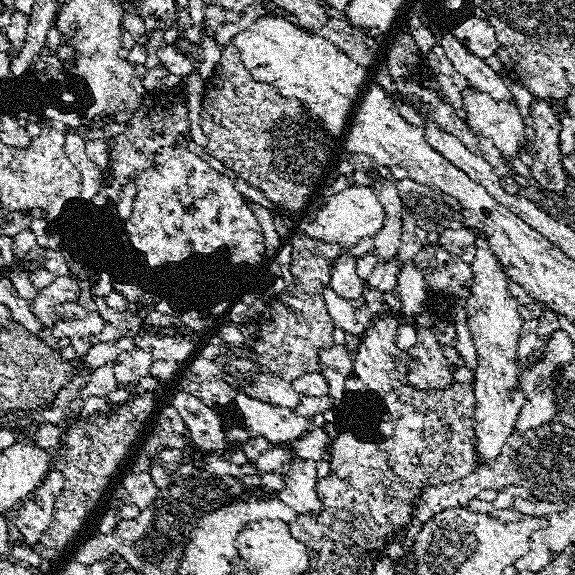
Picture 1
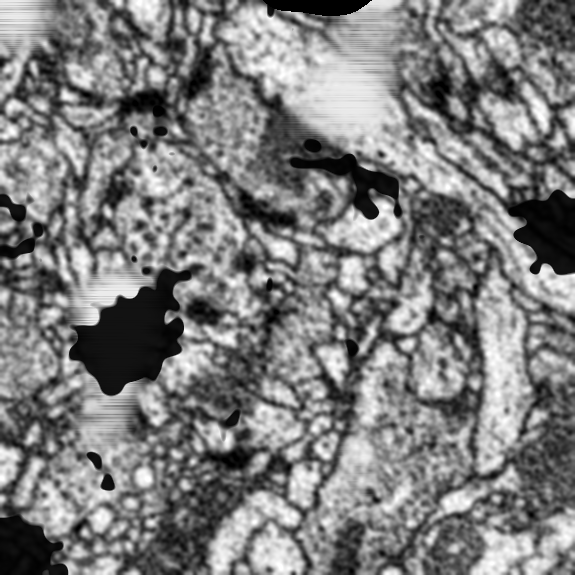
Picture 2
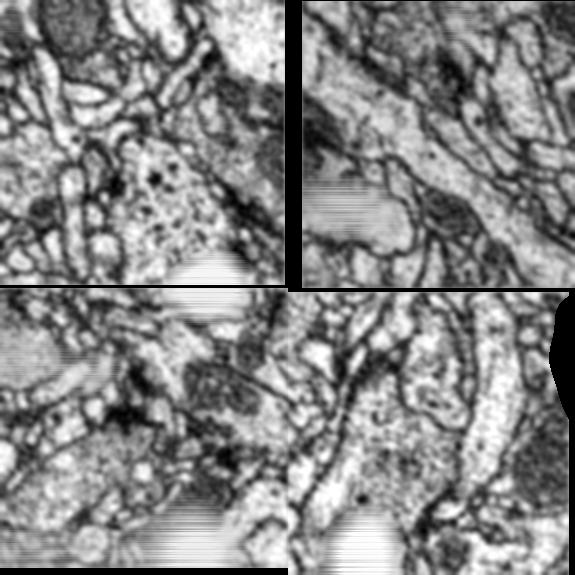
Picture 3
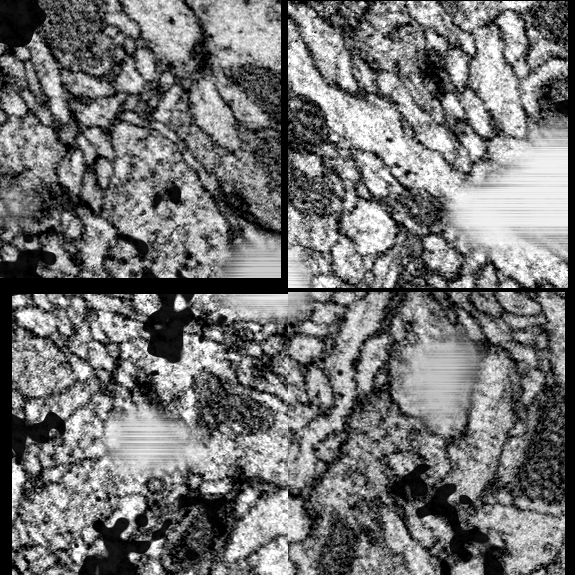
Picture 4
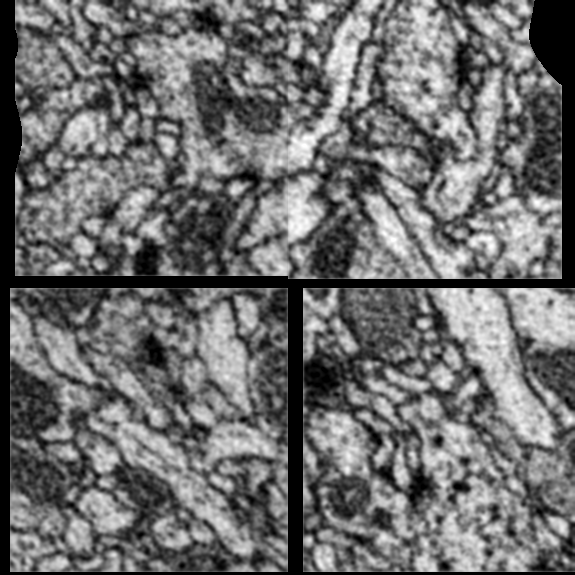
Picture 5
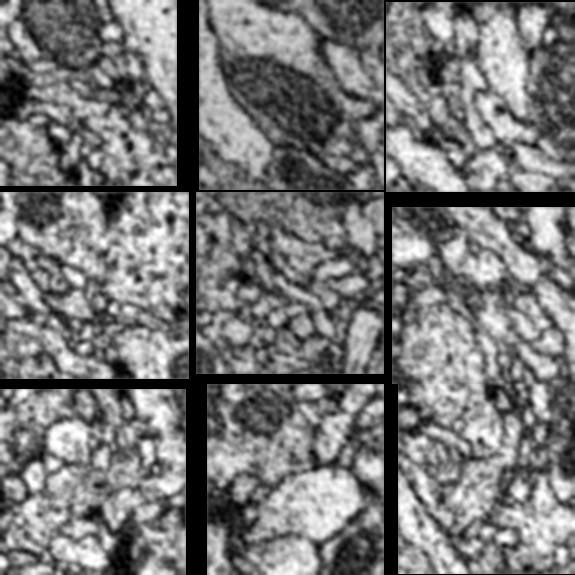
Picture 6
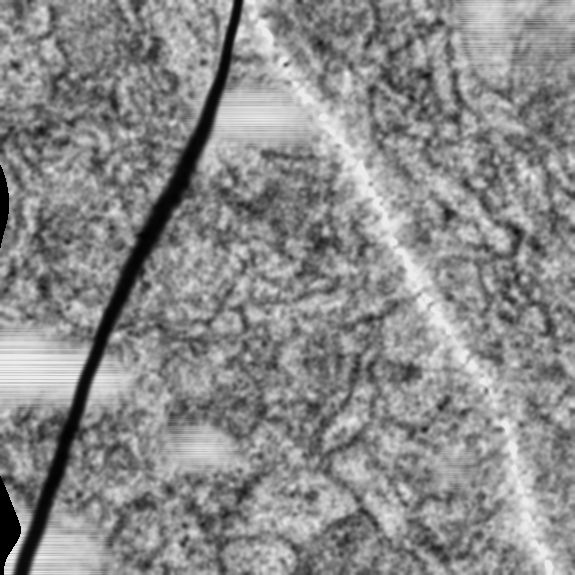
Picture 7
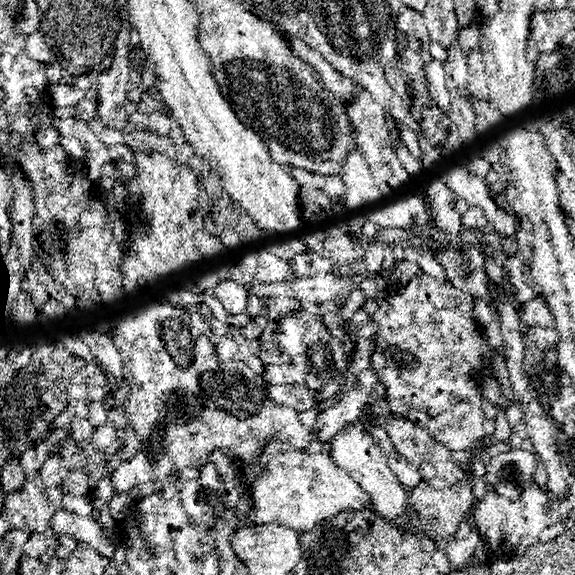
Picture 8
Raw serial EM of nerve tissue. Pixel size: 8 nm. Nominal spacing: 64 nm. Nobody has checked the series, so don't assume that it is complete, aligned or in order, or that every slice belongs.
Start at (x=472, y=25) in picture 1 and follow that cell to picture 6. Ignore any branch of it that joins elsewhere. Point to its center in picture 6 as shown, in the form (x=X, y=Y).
(x=532, y=18)

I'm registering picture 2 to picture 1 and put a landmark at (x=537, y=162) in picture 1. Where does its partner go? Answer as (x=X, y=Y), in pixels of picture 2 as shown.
(x=548, y=169)

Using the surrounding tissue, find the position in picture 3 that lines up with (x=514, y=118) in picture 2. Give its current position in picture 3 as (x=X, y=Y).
(x=528, y=119)

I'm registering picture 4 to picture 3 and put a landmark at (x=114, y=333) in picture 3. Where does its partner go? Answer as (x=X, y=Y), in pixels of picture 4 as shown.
(x=126, y=347)

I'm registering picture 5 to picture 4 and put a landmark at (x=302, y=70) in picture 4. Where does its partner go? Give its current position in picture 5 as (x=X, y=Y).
(x=31, y=354)

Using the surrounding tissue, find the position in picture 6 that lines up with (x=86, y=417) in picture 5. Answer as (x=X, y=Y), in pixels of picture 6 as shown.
(x=371, y=130)

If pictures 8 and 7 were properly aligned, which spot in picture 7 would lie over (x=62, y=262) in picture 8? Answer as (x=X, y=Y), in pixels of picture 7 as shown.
(x=71, y=246)

